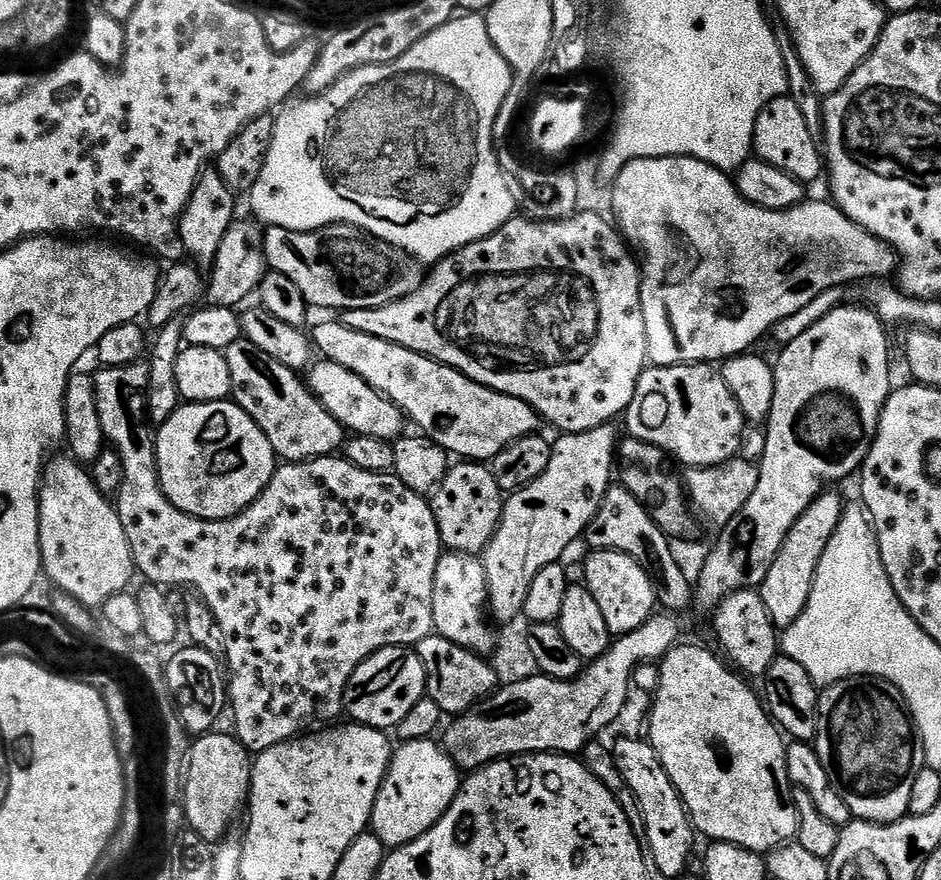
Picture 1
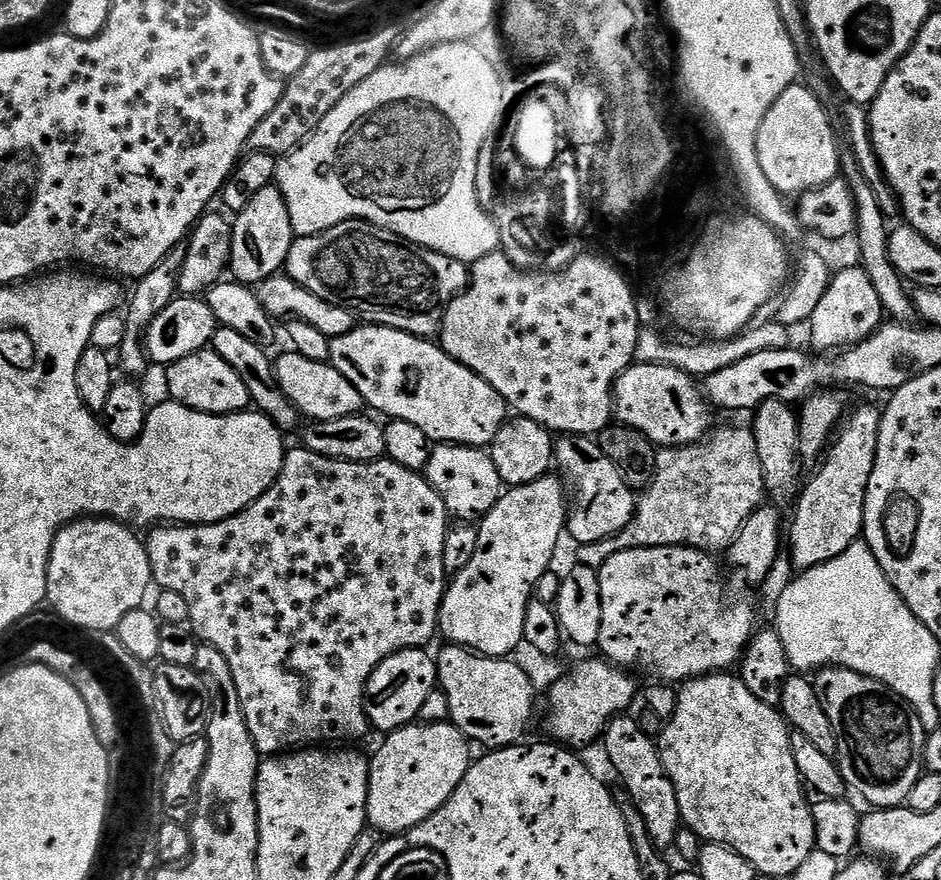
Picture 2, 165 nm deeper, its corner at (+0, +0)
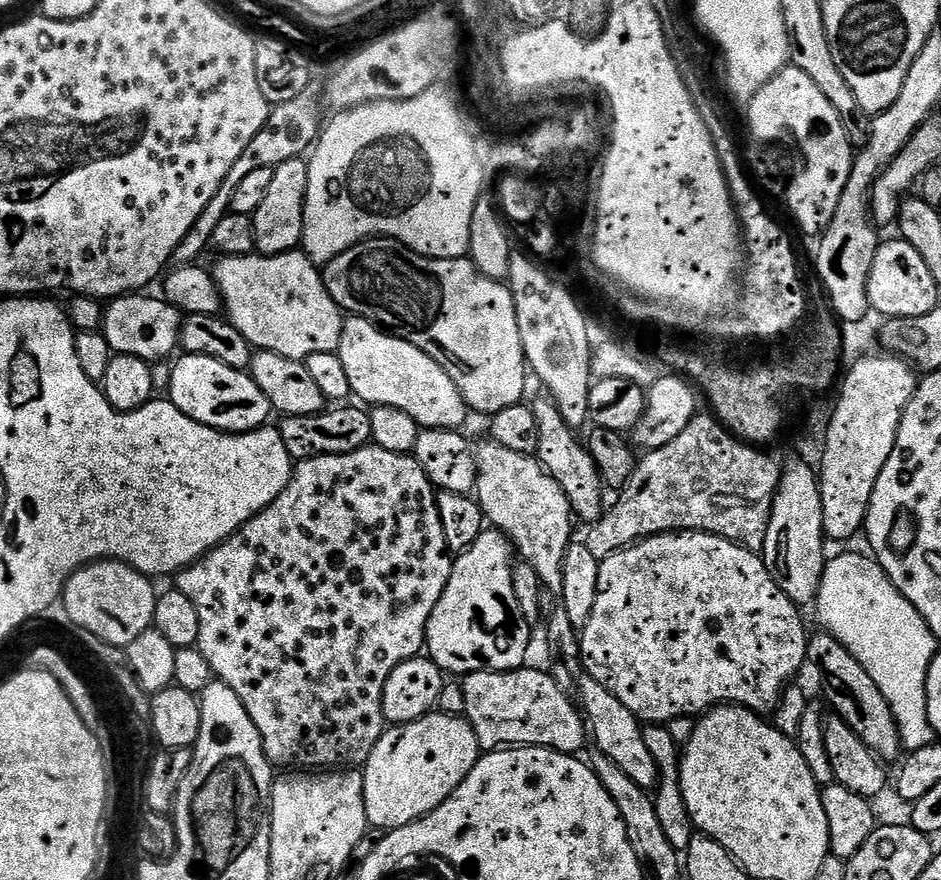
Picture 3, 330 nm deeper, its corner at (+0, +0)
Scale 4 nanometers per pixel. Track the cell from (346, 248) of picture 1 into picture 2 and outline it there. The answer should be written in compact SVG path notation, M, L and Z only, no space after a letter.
M351 219L314 236L297 235L290 246L286 275L295 284L301 284L326 302L336 304L339 308L347 308L356 314L364 312L368 319L365 321L369 325L432 338L439 333L448 304L467 288L470 268L462 261L443 256L440 252L431 252L428 248L401 242L392 233L376 227L375 224Z

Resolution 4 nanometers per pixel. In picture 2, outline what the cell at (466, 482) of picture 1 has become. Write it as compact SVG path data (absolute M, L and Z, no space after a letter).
M437 443L428 459L426 478L442 498L449 517L460 522L483 520L502 495L498 470L494 470L491 455L484 448L469 448L466 444Z

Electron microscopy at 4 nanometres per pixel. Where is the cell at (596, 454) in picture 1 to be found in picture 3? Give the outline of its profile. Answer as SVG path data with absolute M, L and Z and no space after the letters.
M485 530L466 551L455 557L446 590L442 598L438 598L438 606L434 606L434 614L430 614L426 637L427 655L439 666L441 672L512 672L515 668L524 667L532 628L522 614L514 594L513 567L514 548L504 533L497 530Z

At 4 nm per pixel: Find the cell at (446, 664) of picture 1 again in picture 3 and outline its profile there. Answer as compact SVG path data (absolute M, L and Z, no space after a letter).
M515 668L512 672L470 672L463 677L466 710L464 716L474 730L481 749L503 750L513 746L551 748L554 752L579 753L586 740L586 721L581 709L568 701L568 696L556 685L555 675L529 668Z

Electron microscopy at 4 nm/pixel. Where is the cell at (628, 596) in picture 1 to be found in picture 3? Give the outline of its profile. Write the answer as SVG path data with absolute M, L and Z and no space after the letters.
M663 532L661 536L649 536L647 540L641 540L631 544L628 548L621 548L619 552L611 552L609 556L600 561L600 569L598 570L598 594L594 598L594 610L590 610L590 622L586 622L586 626L580 632L580 659L582 668L589 676L593 676L598 682L602 682L602 686L606 686L606 690L610 690L610 694L614 694L614 698L618 698L618 702L622 702L622 706L626 706L626 710L630 710L635 714L637 720L647 724L665 725L667 726L674 718L682 718L683 716L699 717L710 708L717 707L721 704L739 704L742 708L748 708L757 714L772 714L776 711L776 704L780 700L784 689L793 683L792 680L796 676L796 671L808 660L808 641L810 632L804 629L804 620L800 617L801 609L790 598L786 598L786 594L782 594L782 590L778 586L778 582L774 582L774 578L770 578L770 570L766 570L763 555L746 550L741 544L730 542L721 536L711 536L705 532Z

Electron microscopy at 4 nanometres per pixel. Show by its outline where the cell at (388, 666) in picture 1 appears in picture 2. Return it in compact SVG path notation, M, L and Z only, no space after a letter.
M404 648L401 652L395 652L388 656L374 670L370 682L366 686L364 695L364 709L368 715L368 723L373 729L376 728L380 734L397 732L400 728L407 728L419 717L422 710L422 702L426 702L427 696L437 691L438 681L436 679L436 662L431 655L427 656L424 648Z

